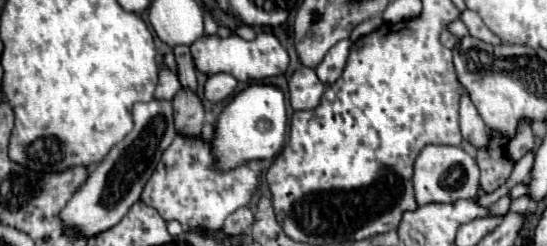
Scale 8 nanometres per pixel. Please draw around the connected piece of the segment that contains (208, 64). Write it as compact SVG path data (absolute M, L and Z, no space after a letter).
M260 33L254 41L244 41L238 35L230 35L226 39L220 39L216 35L214 37L200 37L190 49L192 49L192 57L194 57L198 71L202 71L204 75L230 73L238 81L256 81L256 79L280 75L286 71L288 61L290 61L282 43L270 33Z

